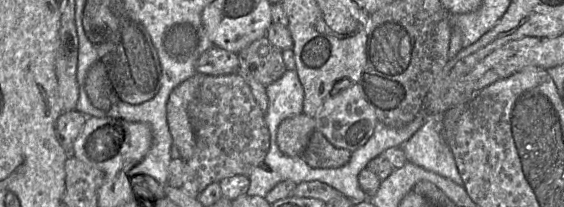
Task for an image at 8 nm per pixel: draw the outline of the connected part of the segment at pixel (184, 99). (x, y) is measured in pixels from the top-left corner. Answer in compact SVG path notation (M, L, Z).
M196 72L180 83L171 91L166 105L167 122L173 143L178 147L181 158L185 161L193 156L196 147L188 106L206 76Z

